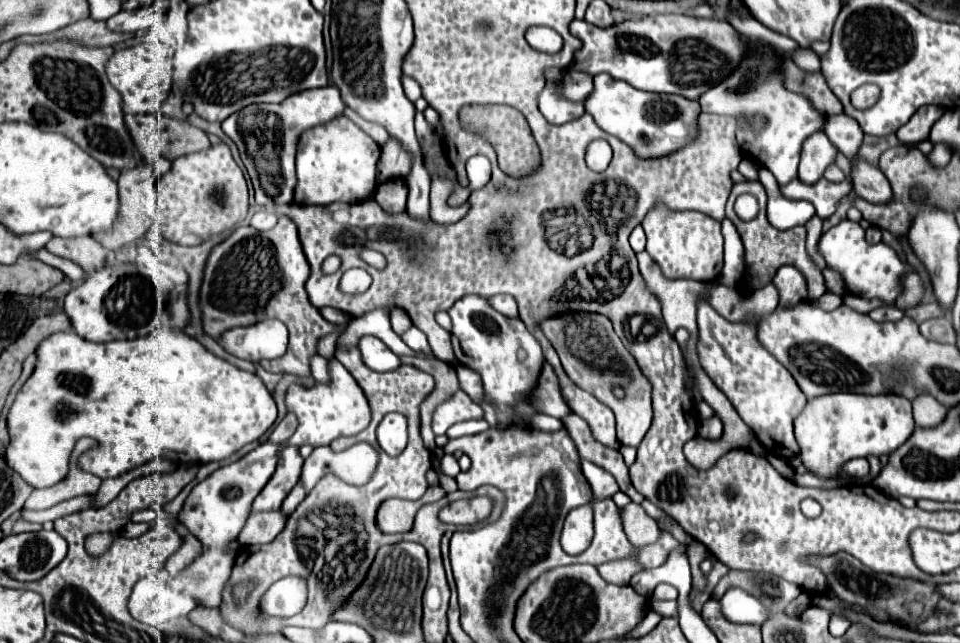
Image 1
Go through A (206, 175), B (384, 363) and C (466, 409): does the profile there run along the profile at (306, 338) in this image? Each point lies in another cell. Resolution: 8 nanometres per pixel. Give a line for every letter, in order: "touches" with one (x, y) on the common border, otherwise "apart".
A: touches (235, 227)
B: apart
C: apart

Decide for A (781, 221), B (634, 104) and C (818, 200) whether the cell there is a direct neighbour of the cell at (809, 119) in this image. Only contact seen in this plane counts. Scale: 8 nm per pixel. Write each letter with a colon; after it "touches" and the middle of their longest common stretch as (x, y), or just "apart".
A: touches (771, 173)
B: touches (699, 105)
C: touches (789, 182)

